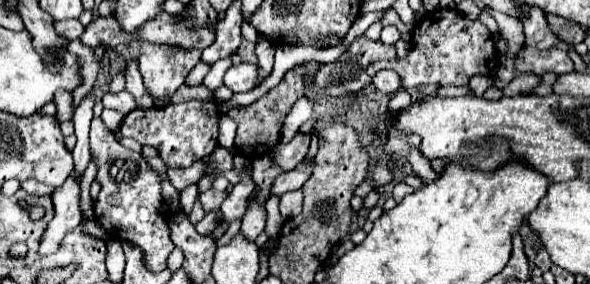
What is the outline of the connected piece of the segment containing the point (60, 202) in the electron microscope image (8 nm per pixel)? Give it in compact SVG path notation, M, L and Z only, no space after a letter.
M73 175L67 179L67 183L55 189L51 199L53 199L55 217L49 221L49 227L41 237L41 243L39 243L41 255L51 255L53 251L57 251L57 247L61 247L61 239L65 239L65 235L81 223L79 181Z

